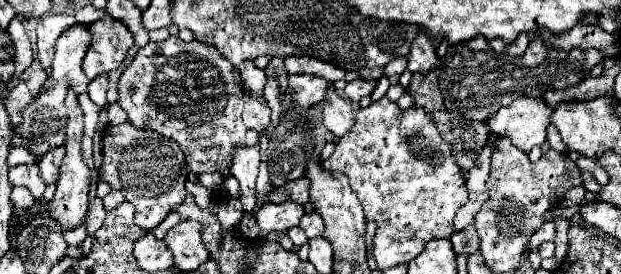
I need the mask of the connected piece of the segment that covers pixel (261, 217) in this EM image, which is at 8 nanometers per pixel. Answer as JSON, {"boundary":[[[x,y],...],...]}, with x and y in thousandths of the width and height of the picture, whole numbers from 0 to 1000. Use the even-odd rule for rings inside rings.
{"boundary":[[[428,741],[412,770],[412,814],[419,828],[419,872],[425,872],[435,843],[467,836],[483,814],[483,792],[490,785],[486,748],[473,741]]]}

